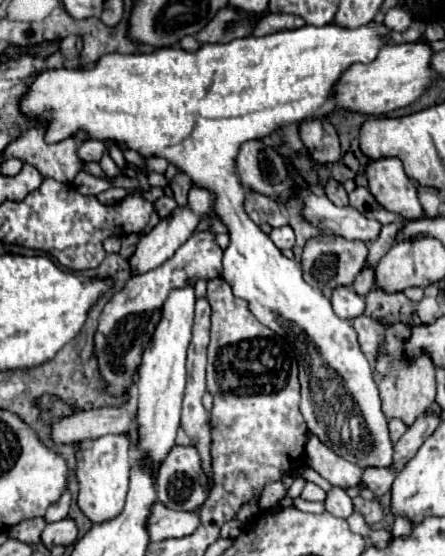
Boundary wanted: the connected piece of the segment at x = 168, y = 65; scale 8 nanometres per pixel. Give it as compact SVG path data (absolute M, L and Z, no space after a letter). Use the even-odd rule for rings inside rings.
M369 22L367 26L355 30L327 24L321 28L303 26L299 30L275 32L263 38L249 36L233 40L229 44L203 44L197 52L187 52L183 48L161 48L145 54L115 52L101 56L93 68L43 70L19 100L19 110L45 128L45 140L49 144L67 140L83 132L87 138L103 140L107 148L109 144L115 144L121 150L135 150L143 158L165 158L169 164L185 172L191 178L193 186L215 192L213 214L227 226L231 240L223 252L221 278L231 284L235 296L243 298L249 304L249 310L261 324L283 336L295 348L301 380L301 414L307 422L309 432L319 436L345 460L355 460L357 466L389 466L393 462L393 442L389 440L387 418L381 412L381 400L373 382L369 360L359 350L359 342L351 324L347 320L341 320L333 312L331 298L325 292L309 286L303 280L301 266L295 260L283 256L281 250L271 242L271 238L247 216L243 208L245 194L235 174L235 156L243 142L265 138L277 128L311 118L329 100L331 88L351 64L367 64L375 60L379 48L385 44L387 32L389 30L377 22ZM315 356L323 360L323 364L327 366L325 370L311 370L311 360ZM313 372L315 376L333 378L321 380L321 384L313 384L315 378L311 378L309 382L309 376L313 376Z

